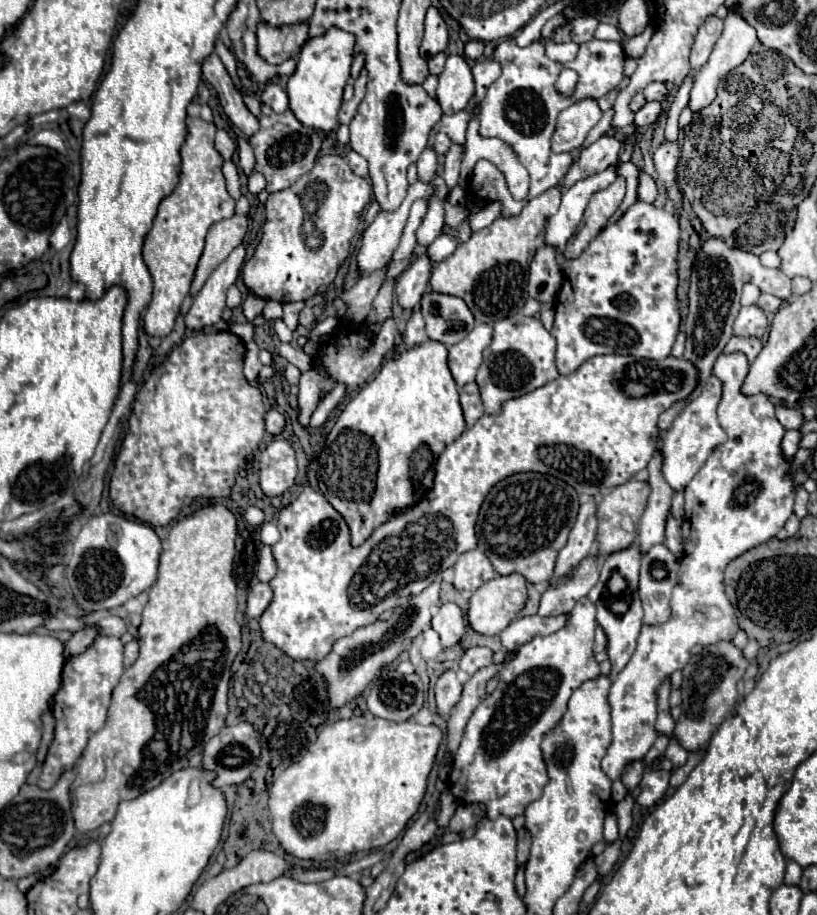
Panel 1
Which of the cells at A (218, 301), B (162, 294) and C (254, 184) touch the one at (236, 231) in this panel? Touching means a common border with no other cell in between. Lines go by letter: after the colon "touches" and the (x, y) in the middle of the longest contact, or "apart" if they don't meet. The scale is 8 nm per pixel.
A: touches (217, 266)
B: touches (203, 248)
C: apart

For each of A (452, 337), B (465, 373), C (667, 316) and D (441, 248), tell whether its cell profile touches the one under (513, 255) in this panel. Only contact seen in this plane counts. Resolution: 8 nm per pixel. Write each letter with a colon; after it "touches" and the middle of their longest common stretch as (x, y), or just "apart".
A: touches (457, 297)
B: touches (483, 322)
C: touches (551, 216)
D: touches (449, 256)

